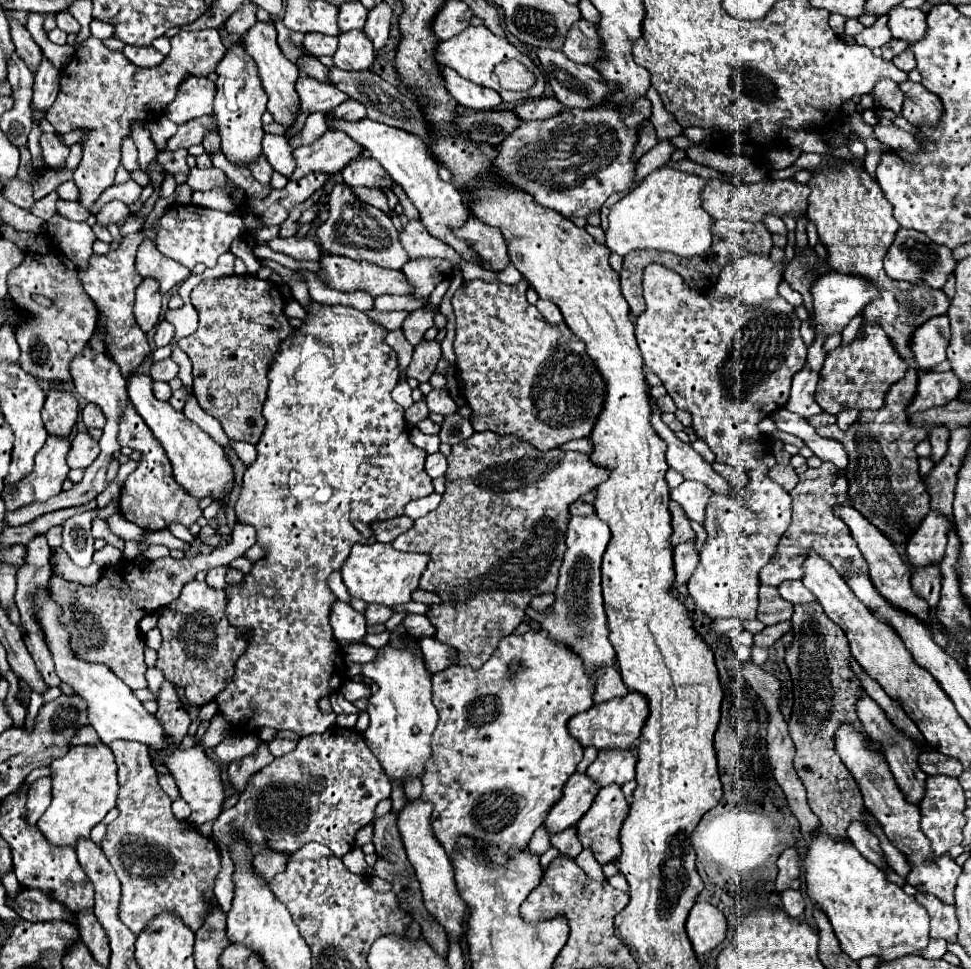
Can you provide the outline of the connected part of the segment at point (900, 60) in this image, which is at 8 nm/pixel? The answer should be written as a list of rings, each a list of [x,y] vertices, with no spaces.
[[[906,49],[906,51],[900,53],[900,55],[896,55],[896,57],[892,59],[892,63],[894,63],[898,69],[906,71],[906,73],[910,73],[910,71],[916,67],[916,59],[914,59],[914,53],[912,53],[910,49]]]

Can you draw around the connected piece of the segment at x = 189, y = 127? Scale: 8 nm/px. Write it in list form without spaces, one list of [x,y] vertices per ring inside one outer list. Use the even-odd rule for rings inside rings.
[[[214,115],[202,117],[202,119],[192,119],[188,123],[182,123],[176,131],[176,135],[168,141],[168,149],[188,149],[192,145],[200,145],[206,137],[206,133],[218,133],[218,125],[214,123]]]

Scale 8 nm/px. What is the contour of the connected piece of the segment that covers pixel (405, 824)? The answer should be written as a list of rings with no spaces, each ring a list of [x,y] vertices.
[[[422,797],[416,801],[406,801],[404,809],[398,815],[398,829],[406,847],[406,855],[416,871],[416,879],[420,881],[422,895],[426,909],[446,927],[446,933],[450,933],[456,941],[464,935],[464,917],[466,917],[466,905],[462,899],[458,899],[456,883],[454,883],[454,871],[450,865],[450,859],[444,851],[444,847],[434,839],[432,825],[430,825],[430,813],[432,813],[432,803],[424,801]]]

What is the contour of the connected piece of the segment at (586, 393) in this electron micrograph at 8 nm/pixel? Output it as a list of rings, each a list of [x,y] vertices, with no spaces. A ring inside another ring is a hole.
[[[480,279],[466,281],[452,297],[456,315],[454,353],[464,381],[464,397],[472,411],[470,423],[474,431],[514,435],[540,451],[550,451],[572,439],[590,435],[602,411],[606,383],[598,375],[594,361],[586,357],[584,343],[572,335],[566,323],[552,325],[544,321],[540,311],[526,301],[526,289],[526,279],[516,285],[502,285],[500,281],[486,283]]]

